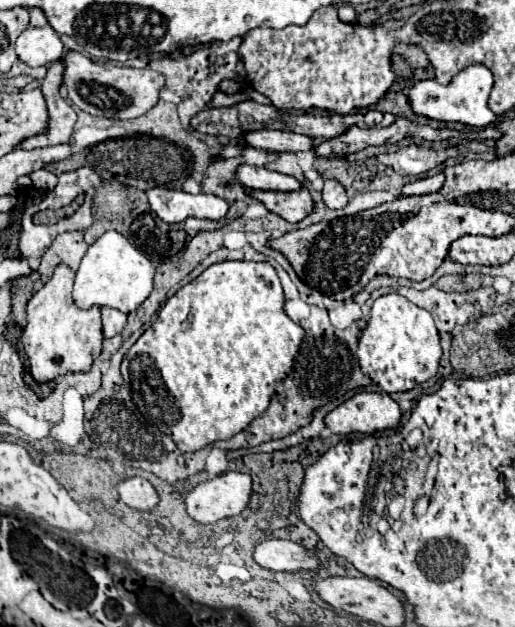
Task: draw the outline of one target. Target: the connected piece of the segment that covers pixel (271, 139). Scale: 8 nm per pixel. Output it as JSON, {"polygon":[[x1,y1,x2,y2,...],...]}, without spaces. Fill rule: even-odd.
{"polygon":[[254,131,246,133,242,141,250,147,258,149,268,149,268,151,312,151,316,147,312,137,304,137,300,133,290,133,290,131]]}

